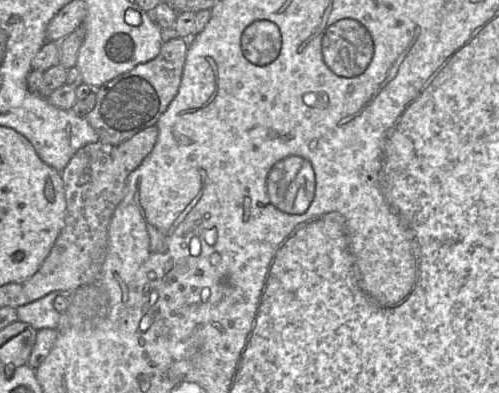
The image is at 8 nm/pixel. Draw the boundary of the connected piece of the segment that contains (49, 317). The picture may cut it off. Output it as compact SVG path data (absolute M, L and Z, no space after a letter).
M53 291L31 303L16 308L18 320L29 324L36 331L43 328L61 329L64 324L64 313L53 307L54 299L61 295L67 296L72 291Z

